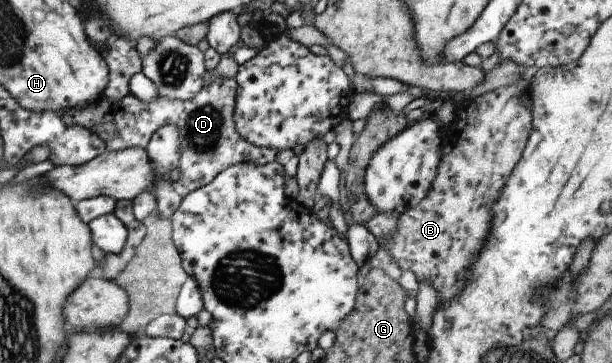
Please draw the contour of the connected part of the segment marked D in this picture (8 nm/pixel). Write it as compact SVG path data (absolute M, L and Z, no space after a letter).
M214 78L207 85L204 85L202 89L197 94L195 94L192 99L189 100L169 100L166 98L157 97L152 101L143 102L139 101L139 99L135 99L135 97L131 95L131 93L128 93L125 97L123 97L123 99L121 99L121 101L119 101L119 103L116 103L111 109L111 115L112 115L111 123L113 123L113 129L111 129L109 133L104 137L104 148L107 151L117 151L129 147L141 147L144 149L147 146L149 139L151 138L151 135L153 135L153 133L155 133L157 129L160 129L162 126L165 125L173 125L177 129L178 143L179 143L179 158L178 158L177 168L173 172L173 175L176 177L174 179L174 184L181 193L189 193L191 191L194 191L195 189L198 189L199 187L202 187L203 185L206 185L207 183L209 183L209 181L211 181L211 179L213 179L213 177L215 177L215 175L217 175L217 173L220 173L221 171L224 171L227 167L230 167L231 165L240 162L252 162L253 164L258 164L258 165L264 165L270 162L275 162L275 157L277 157L278 153L277 150L270 148L256 147L255 145L249 144L247 143L247 141L241 139L241 137L237 134L233 122L235 93L236 93L236 82L234 81L233 78L230 79Z

